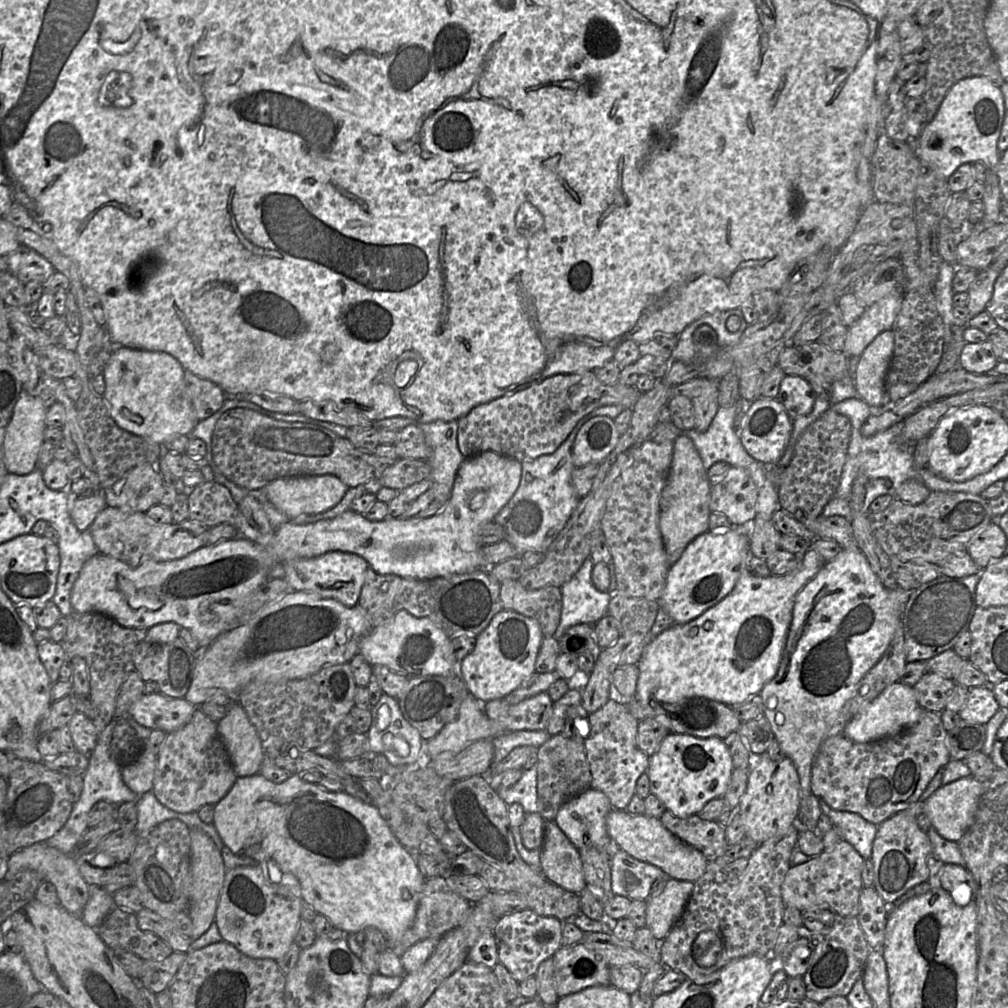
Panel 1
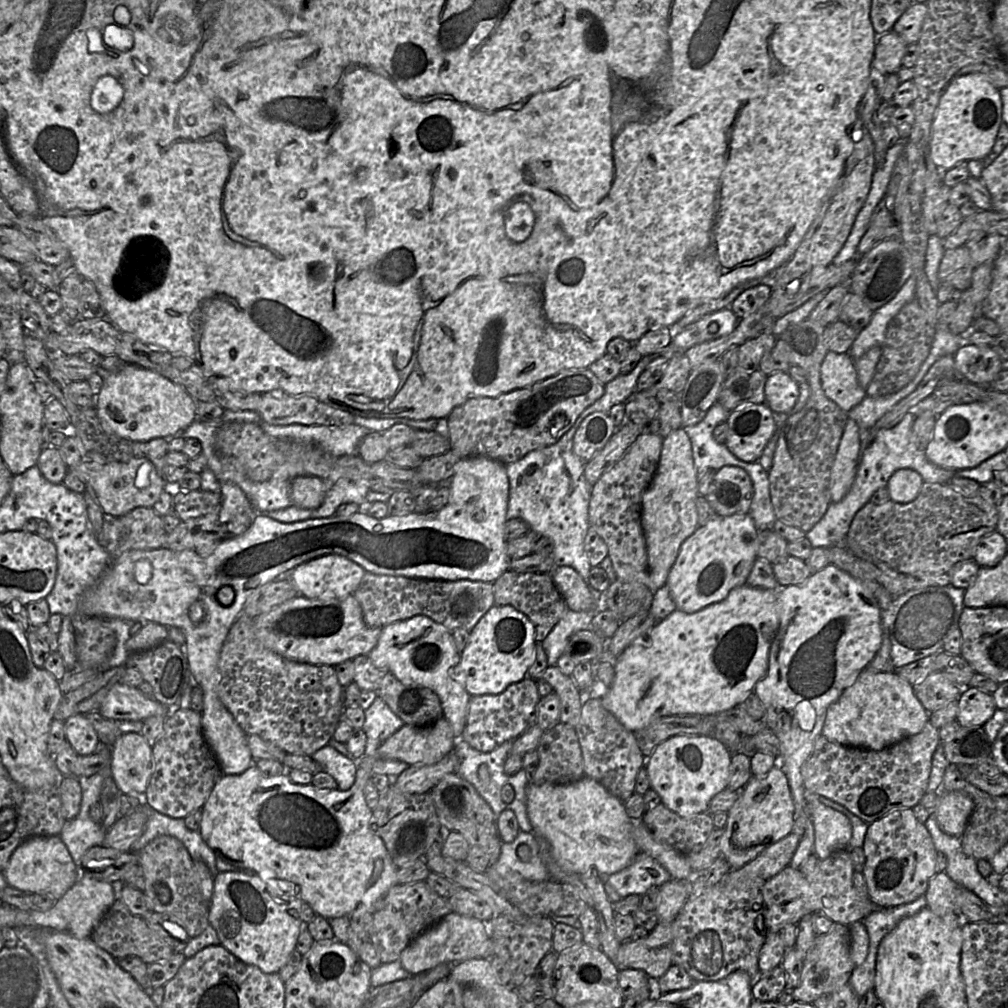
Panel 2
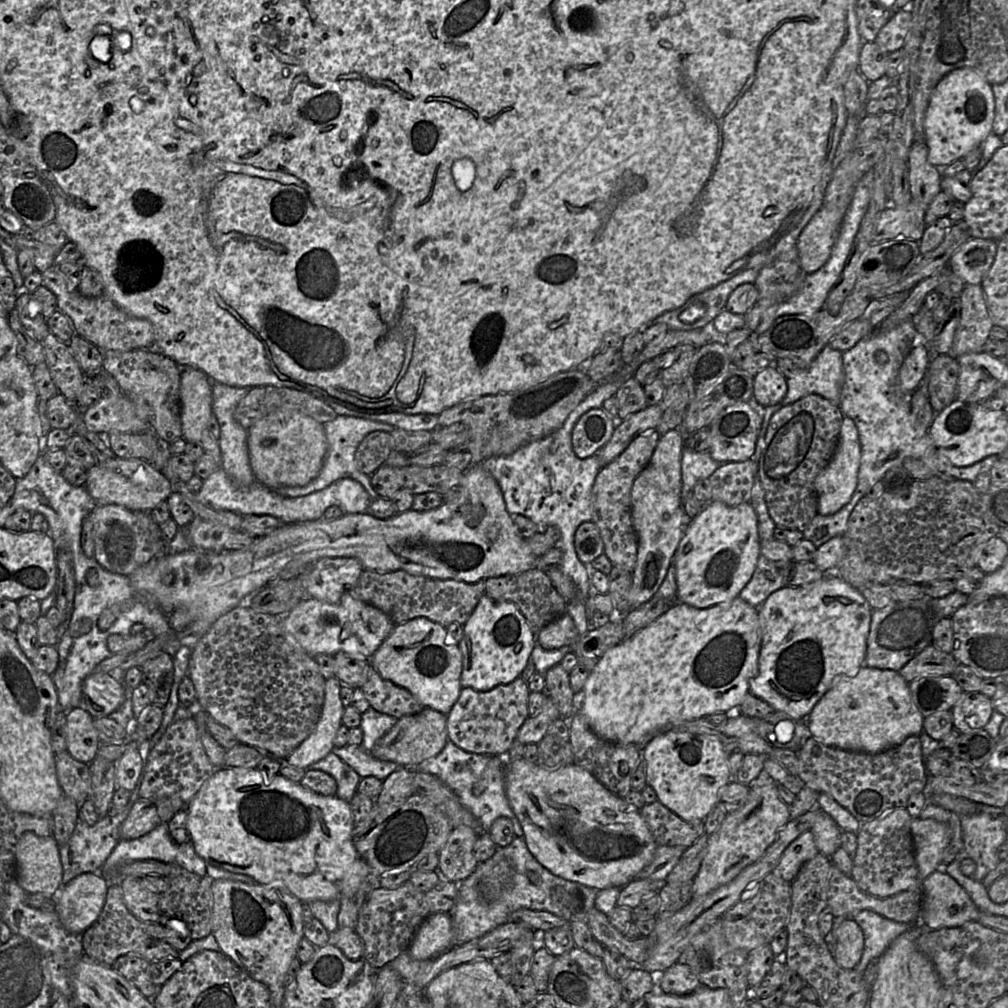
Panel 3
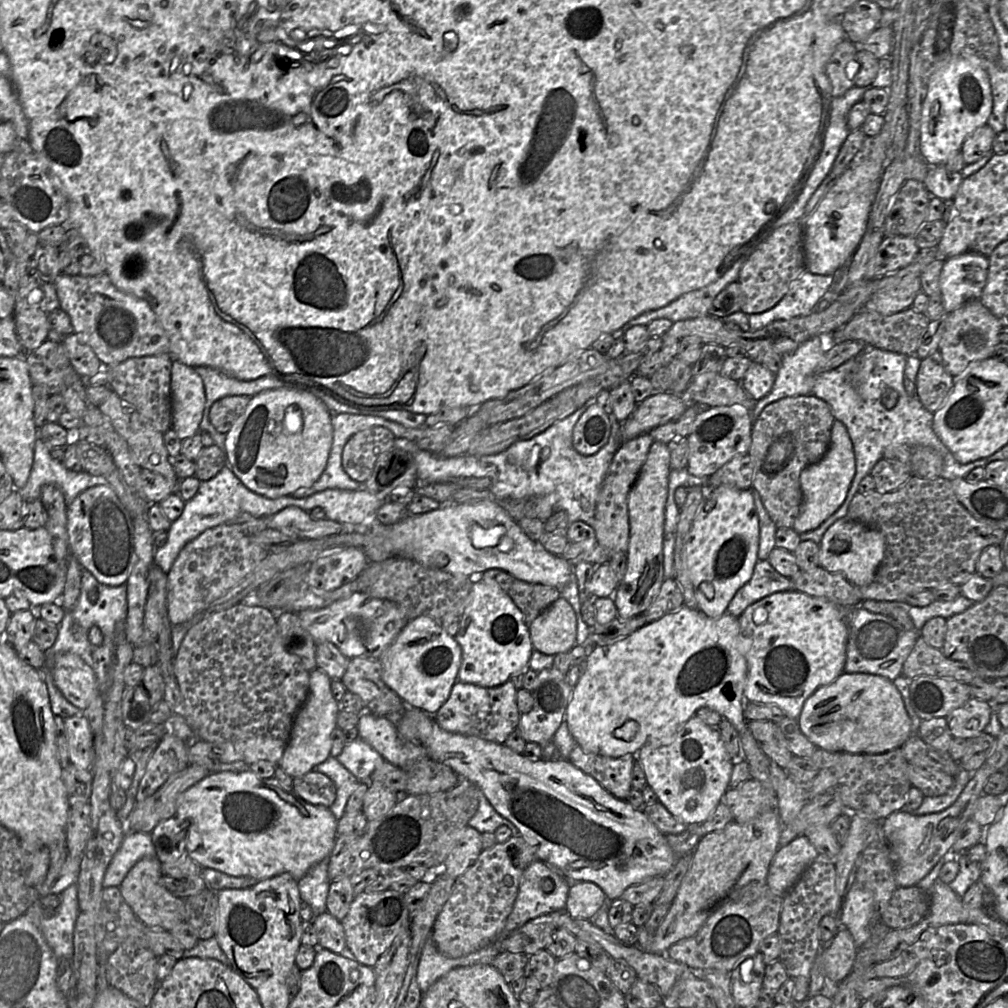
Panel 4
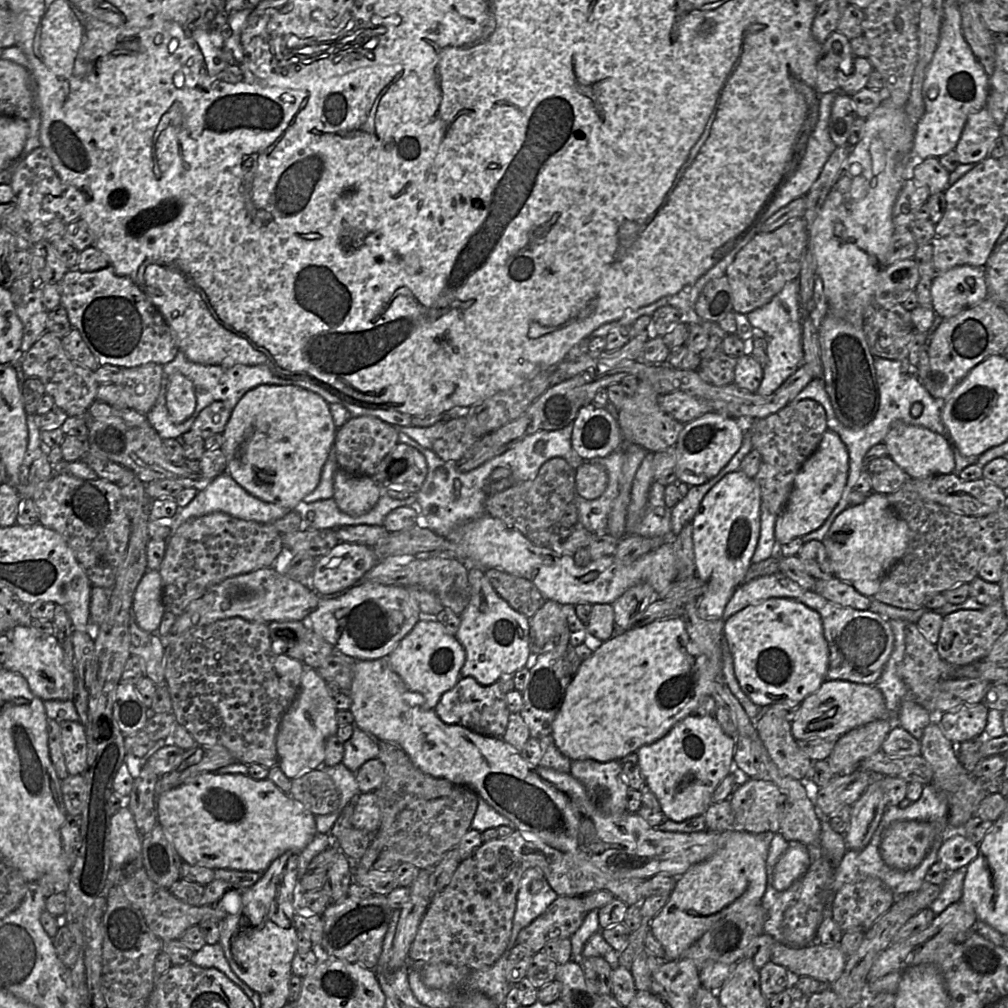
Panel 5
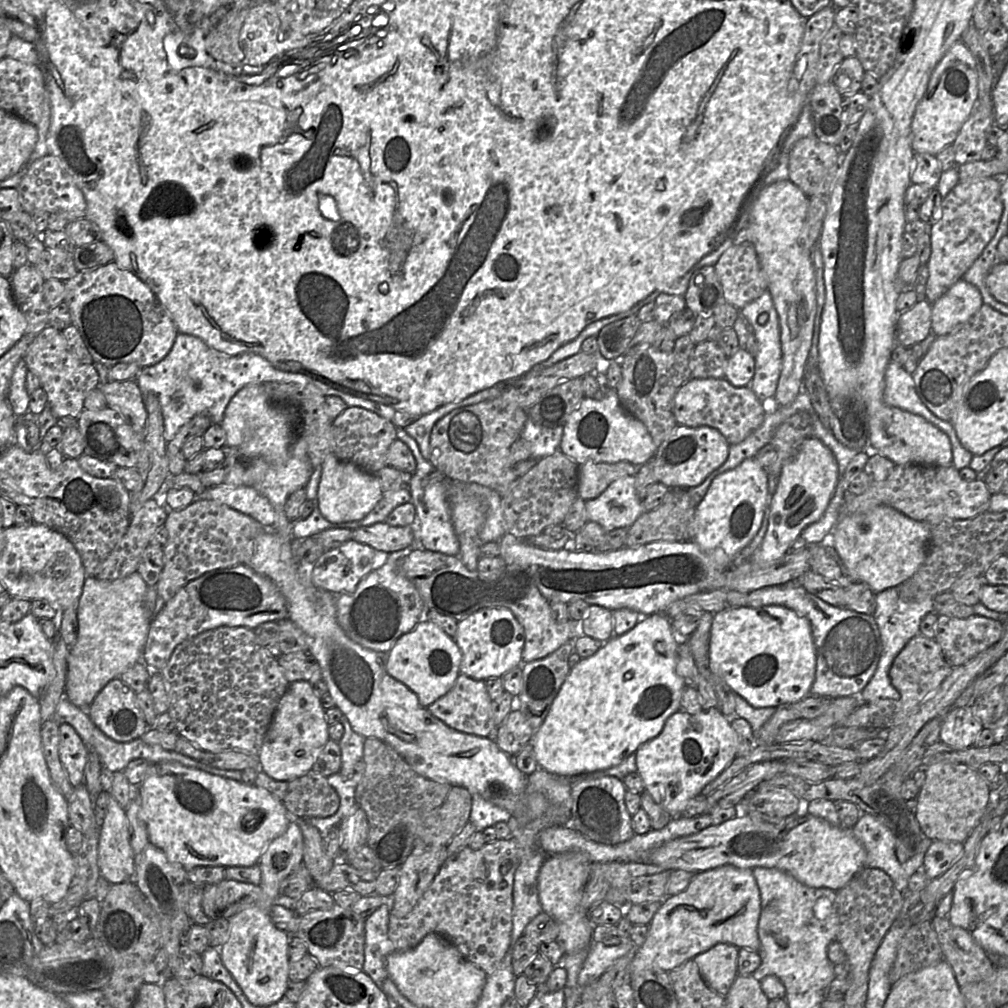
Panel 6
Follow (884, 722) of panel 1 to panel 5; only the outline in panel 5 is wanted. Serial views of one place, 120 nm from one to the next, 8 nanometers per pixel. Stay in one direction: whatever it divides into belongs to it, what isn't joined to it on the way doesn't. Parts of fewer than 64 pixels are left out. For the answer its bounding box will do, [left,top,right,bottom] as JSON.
[791,680,887,740]

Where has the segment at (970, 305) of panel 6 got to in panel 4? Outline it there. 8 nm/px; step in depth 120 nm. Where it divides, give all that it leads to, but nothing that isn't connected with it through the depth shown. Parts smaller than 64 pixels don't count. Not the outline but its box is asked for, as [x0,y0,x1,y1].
[940,253,989,313]

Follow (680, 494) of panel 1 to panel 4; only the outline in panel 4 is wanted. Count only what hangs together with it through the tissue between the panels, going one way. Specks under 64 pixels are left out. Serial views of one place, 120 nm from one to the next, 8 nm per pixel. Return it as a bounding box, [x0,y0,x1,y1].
[613,441,670,619]

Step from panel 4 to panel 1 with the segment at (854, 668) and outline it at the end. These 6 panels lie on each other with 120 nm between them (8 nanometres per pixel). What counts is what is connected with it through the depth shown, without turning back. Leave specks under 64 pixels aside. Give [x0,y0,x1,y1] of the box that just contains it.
[900,570,981,662]

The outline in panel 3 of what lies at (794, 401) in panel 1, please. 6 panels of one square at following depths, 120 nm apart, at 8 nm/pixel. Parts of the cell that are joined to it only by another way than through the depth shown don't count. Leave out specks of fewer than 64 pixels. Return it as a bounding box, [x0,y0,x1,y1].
[753,365,787,407]

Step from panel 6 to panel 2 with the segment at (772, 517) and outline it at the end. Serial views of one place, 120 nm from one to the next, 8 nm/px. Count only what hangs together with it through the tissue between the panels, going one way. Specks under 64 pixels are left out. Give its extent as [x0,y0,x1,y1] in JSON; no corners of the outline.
[830,418,860,502]

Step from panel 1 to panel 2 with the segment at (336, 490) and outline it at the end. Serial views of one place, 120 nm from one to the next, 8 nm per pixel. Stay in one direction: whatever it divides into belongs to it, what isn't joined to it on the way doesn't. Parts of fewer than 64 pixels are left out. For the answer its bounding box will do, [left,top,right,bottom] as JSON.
[290,476,329,509]

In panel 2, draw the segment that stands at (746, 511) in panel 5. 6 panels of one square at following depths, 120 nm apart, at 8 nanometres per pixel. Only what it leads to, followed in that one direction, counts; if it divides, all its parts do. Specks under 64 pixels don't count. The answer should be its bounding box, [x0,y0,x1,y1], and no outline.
[666,514,757,613]

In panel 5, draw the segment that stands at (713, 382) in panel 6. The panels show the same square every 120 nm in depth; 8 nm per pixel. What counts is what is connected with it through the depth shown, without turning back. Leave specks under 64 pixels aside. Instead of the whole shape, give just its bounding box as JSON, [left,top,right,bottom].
[659,391,715,424]

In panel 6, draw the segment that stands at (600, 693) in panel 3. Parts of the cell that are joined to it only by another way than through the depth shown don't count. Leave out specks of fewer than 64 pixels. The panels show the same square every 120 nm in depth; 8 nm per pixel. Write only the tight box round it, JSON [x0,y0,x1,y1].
[531,614,687,778]

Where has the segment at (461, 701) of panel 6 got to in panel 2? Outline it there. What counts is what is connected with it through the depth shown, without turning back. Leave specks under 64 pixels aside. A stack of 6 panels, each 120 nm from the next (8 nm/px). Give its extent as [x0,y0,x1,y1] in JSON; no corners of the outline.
[461,676,540,752]

